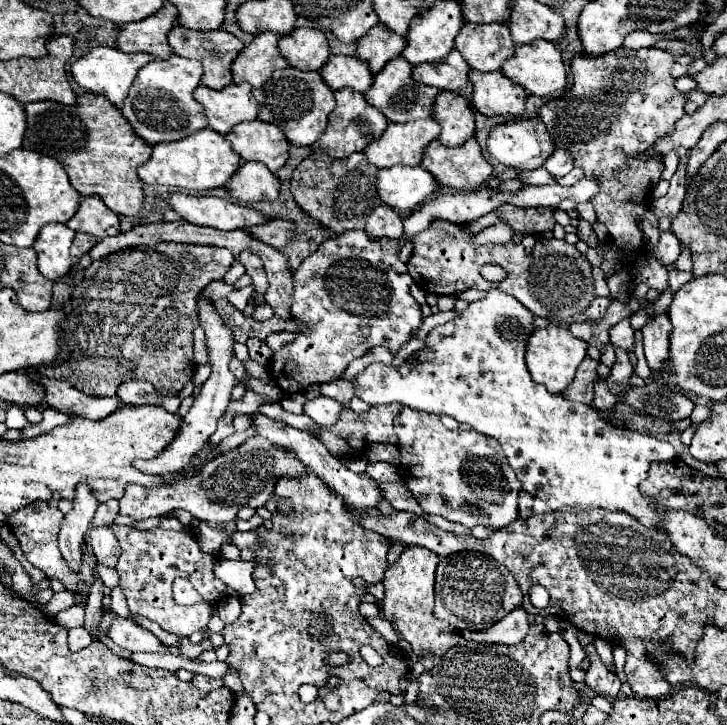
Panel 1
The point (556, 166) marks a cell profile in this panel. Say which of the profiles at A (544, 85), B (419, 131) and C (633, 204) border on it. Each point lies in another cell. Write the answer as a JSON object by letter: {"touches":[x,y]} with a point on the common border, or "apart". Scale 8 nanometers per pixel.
{"A":"apart","B":"apart","C":{"touches":[569,153]}}

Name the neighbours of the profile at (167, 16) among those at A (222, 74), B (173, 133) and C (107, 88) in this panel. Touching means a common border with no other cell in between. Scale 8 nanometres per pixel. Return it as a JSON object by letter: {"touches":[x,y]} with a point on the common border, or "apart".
{"A":{"touches":[167,38]},"B":{"touches":[163,59]},"C":{"touches":[134,52]}}

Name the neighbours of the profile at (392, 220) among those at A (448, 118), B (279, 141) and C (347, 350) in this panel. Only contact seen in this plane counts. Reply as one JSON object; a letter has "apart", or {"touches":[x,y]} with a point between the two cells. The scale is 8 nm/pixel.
{"A":"apart","B":"apart","C":{"touches":[381,238]}}

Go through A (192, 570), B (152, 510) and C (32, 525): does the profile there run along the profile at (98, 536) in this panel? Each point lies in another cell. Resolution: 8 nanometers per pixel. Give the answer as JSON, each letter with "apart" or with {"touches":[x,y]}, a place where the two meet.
{"A":{"touches":[118,544]},"B":"apart","C":{"touches":[93,553]}}

